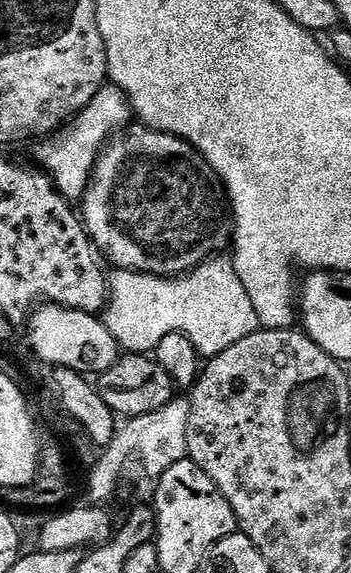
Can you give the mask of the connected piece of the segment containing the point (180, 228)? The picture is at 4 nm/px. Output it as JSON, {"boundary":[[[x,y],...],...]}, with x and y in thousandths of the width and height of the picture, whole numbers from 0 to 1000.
{"boundary":[[[407,218],[368,220],[288,262],[222,368],[265,433],[293,450],[299,445],[322,459],[322,468],[345,473],[387,473],[473,487],[533,482],[655,424],[644,361],[575,272],[527,243]]]}

